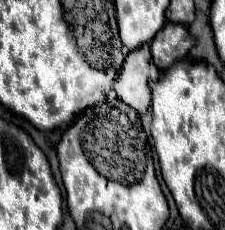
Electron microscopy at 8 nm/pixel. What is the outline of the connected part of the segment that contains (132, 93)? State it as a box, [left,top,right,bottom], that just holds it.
[114,44,158,114]

